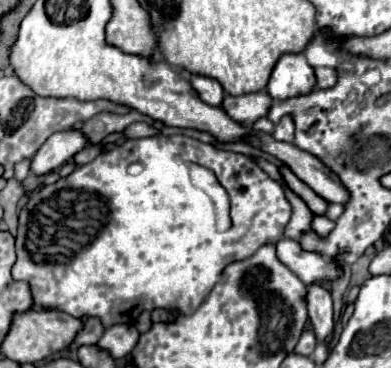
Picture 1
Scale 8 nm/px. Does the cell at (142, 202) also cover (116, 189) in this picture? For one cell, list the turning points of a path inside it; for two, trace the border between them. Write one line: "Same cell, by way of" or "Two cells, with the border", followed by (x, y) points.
Same cell, by way of (135, 199)

